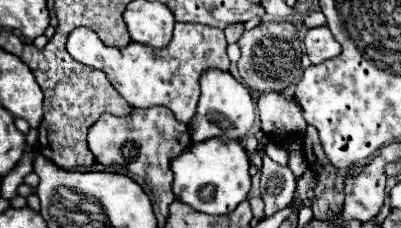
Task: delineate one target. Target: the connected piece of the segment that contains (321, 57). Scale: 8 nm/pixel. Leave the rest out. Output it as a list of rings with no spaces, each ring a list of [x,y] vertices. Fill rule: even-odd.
[[[326,25],[309,29],[304,38],[304,44],[312,64],[320,64],[340,54],[340,44],[336,42]]]

